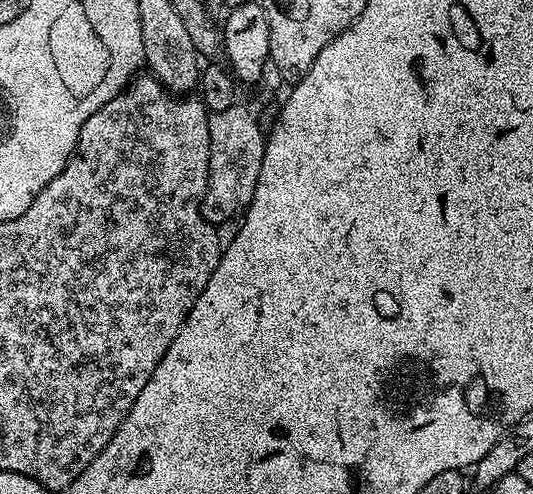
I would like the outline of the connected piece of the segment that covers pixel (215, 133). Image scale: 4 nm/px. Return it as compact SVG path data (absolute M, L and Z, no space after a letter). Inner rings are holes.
M236 105L229 109L212 111L207 116L209 125L209 181L205 189L205 197L201 205L203 220L212 225L238 220L246 212L253 197L253 189L257 189L257 177L261 177L261 165L265 150L265 131L259 128L255 115L247 107Z

